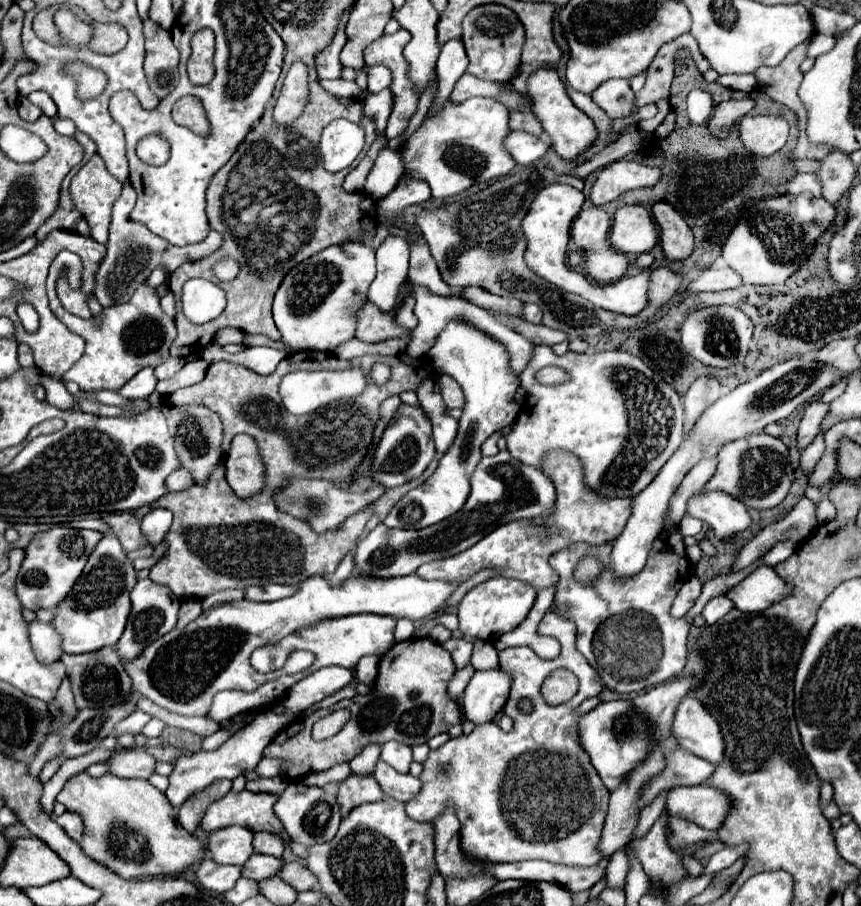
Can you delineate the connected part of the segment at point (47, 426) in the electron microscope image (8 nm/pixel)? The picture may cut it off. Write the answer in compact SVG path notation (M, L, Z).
M46 420L46 422L42 422L42 424L38 424L38 426L34 426L34 428L30 430L30 434L28 434L26 442L34 440L34 438L36 438L36 436L40 436L40 434L50 434L50 432L56 432L56 426L54 426L54 422Z

